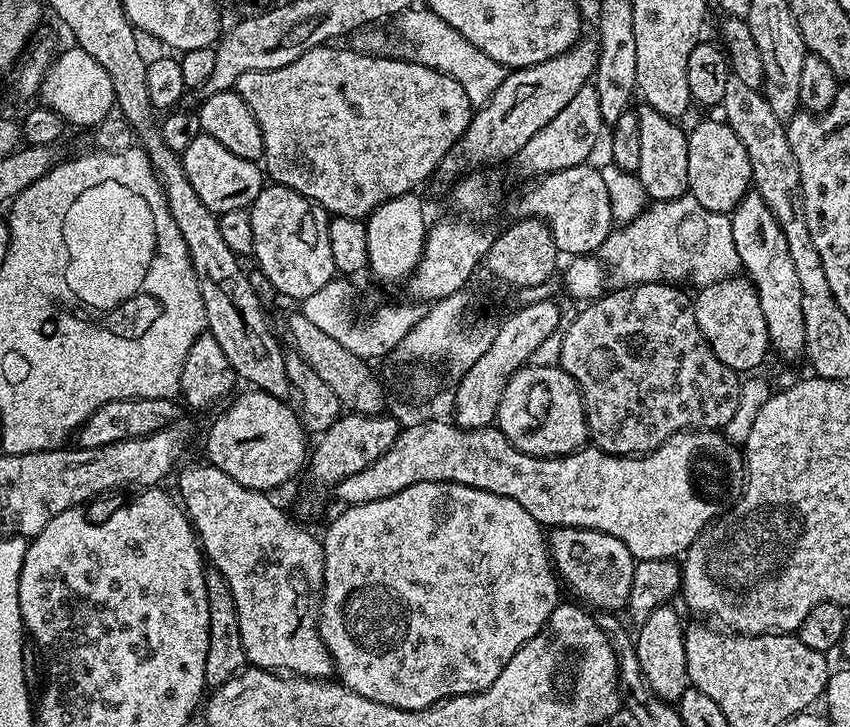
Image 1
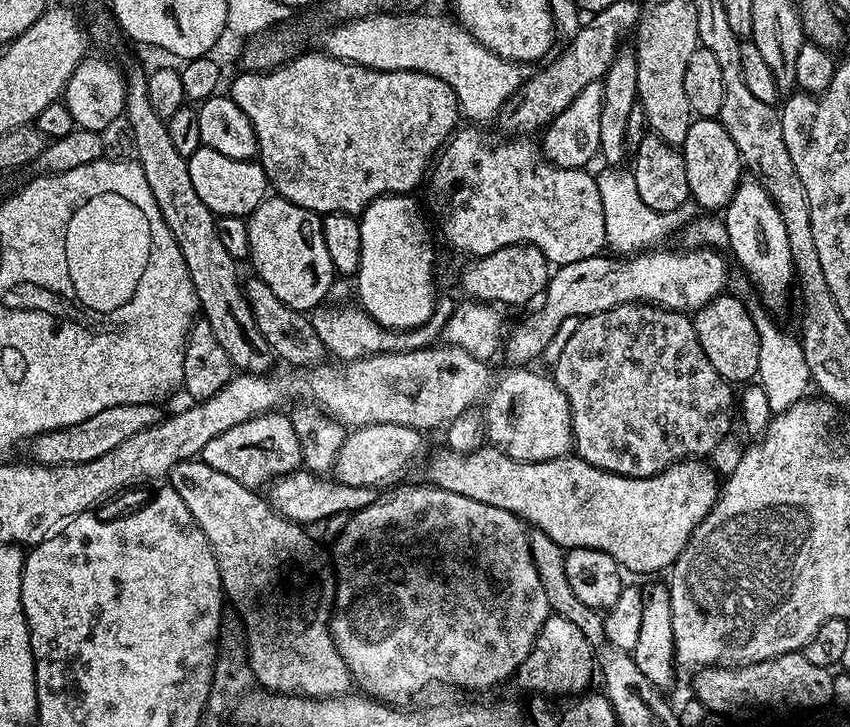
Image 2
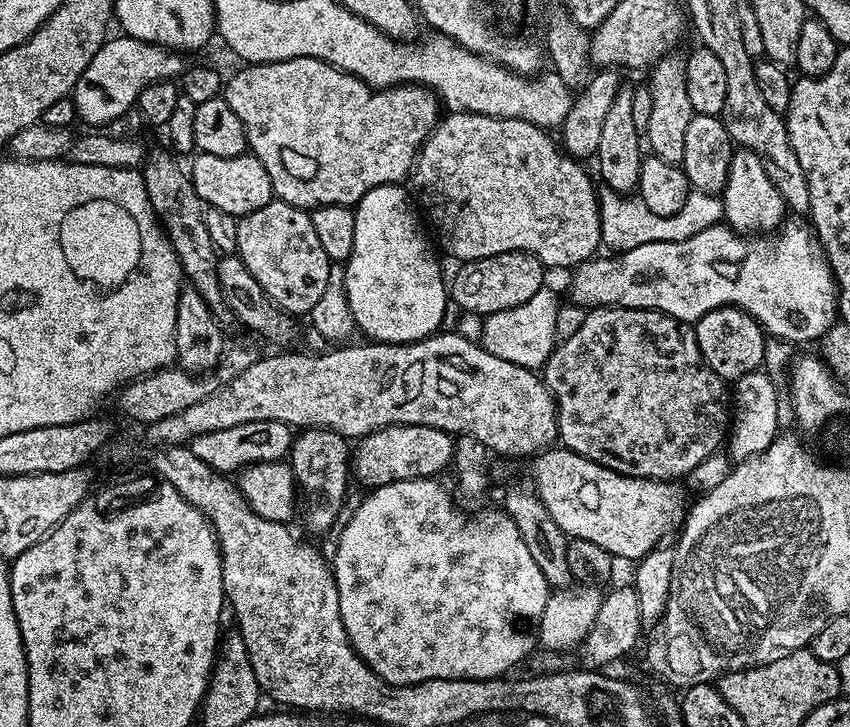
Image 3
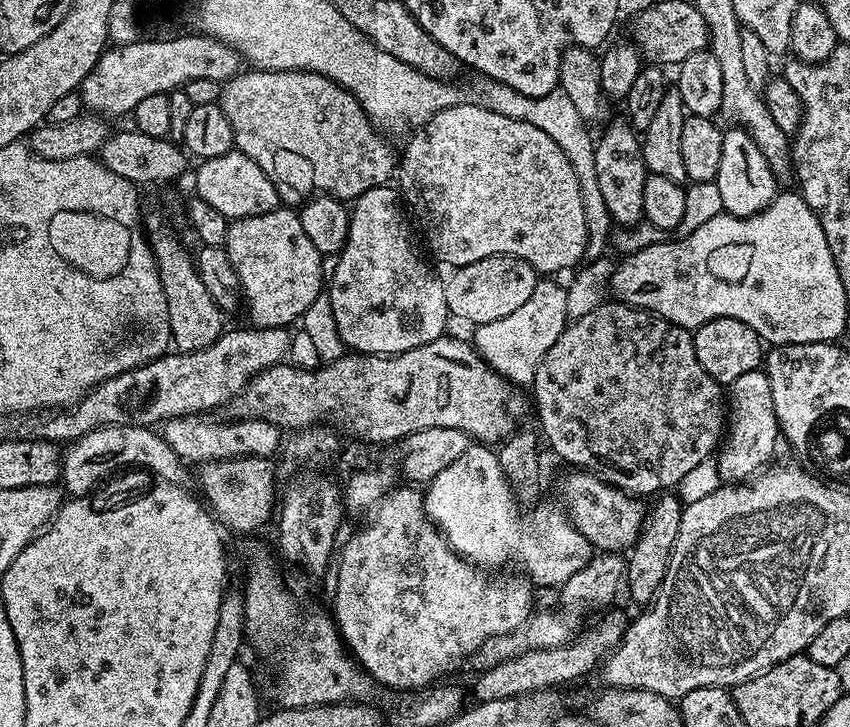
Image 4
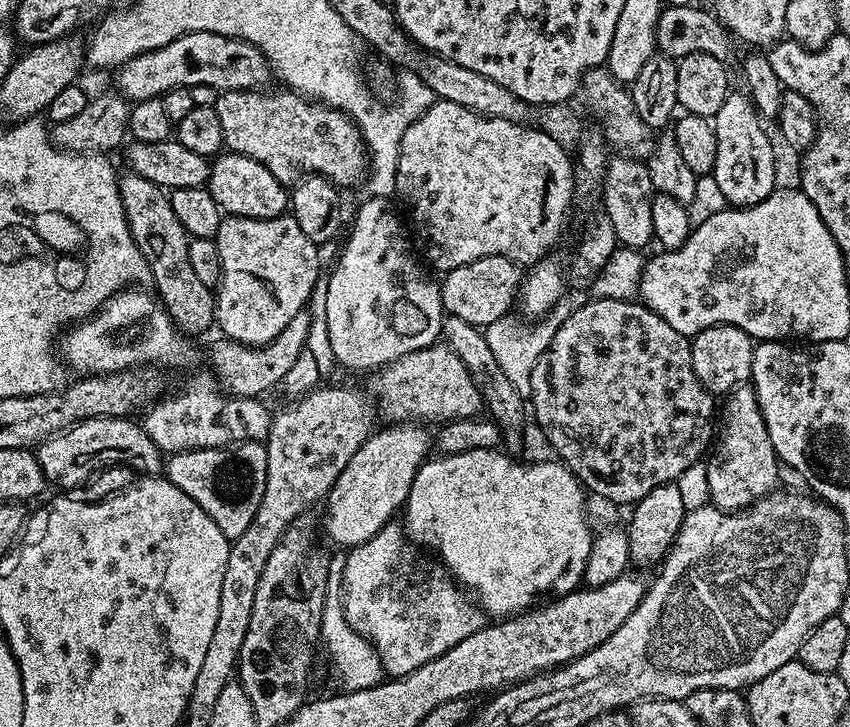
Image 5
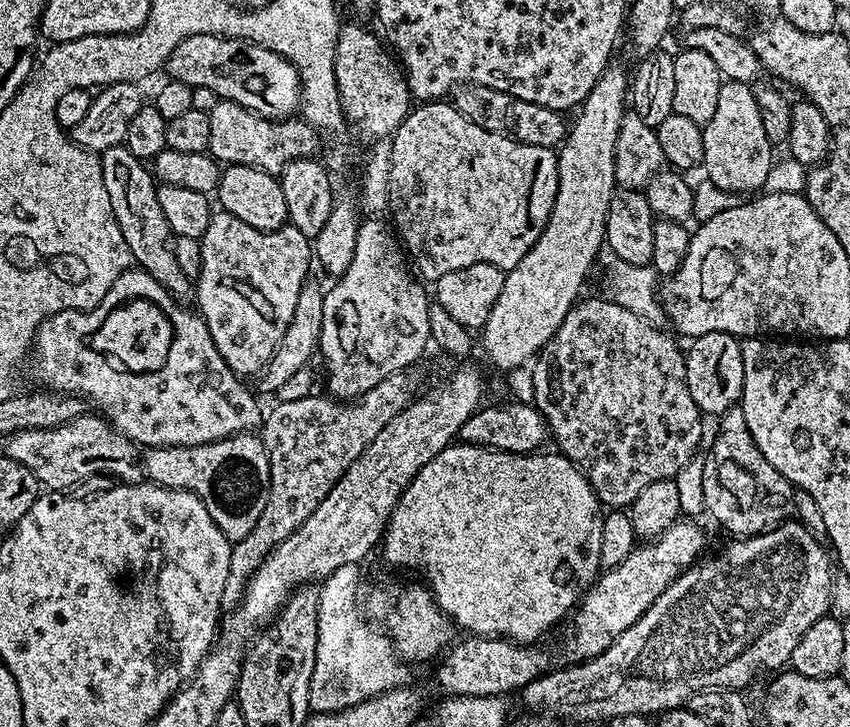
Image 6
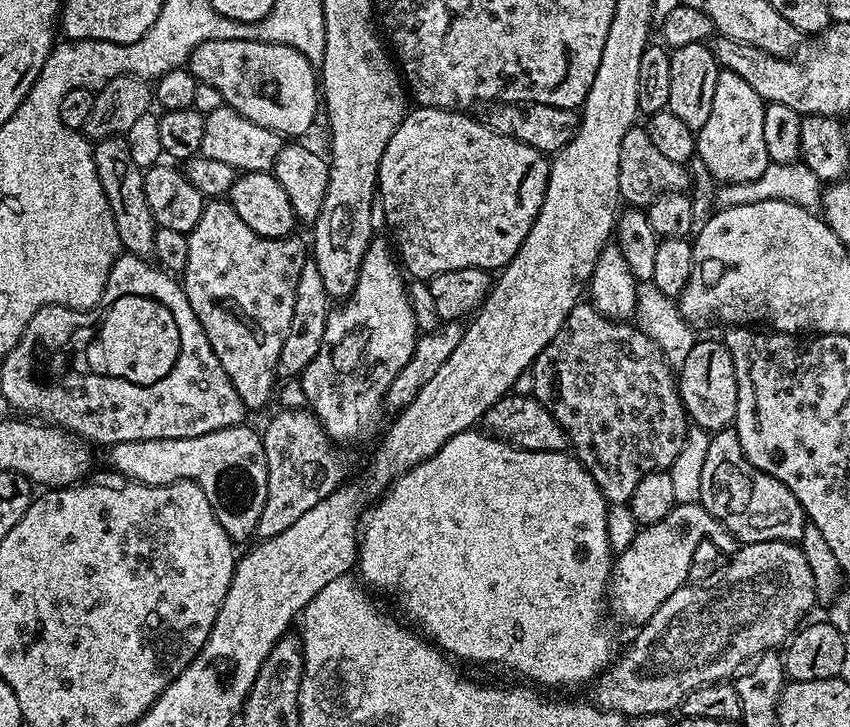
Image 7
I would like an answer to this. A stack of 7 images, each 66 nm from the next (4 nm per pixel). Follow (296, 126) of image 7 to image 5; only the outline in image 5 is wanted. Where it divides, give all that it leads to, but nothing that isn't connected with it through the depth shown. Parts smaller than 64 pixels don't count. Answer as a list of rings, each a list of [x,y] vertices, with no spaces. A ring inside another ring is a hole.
[[[187,32],[182,34],[182,38],[174,38],[166,46],[162,46],[153,52],[147,52],[141,56],[136,56],[130,62],[126,62],[115,73],[116,84],[119,95],[129,102],[163,97],[165,92],[175,88],[186,88],[191,90],[194,86],[210,86],[215,88],[217,93],[221,92],[250,92],[260,90],[265,87],[268,79],[273,79],[274,73],[268,66],[268,60],[252,44],[244,40],[235,40],[222,34],[213,32]]]

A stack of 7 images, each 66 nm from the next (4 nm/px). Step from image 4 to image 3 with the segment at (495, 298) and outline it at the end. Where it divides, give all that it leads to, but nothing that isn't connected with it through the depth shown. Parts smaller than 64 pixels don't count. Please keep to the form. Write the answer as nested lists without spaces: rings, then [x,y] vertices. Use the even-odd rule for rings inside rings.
[[[503,252],[481,260],[469,260],[459,267],[456,277],[450,280],[451,303],[464,308],[465,313],[475,313],[481,318],[521,306],[546,284],[543,262],[528,252]]]

